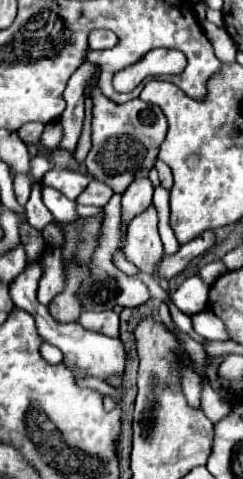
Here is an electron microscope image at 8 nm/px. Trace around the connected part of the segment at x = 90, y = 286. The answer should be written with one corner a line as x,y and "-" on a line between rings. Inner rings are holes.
113,195
111,201
105,205
101,235
99,235
97,247
93,251
93,261
91,261
91,277
85,279
77,291
77,299
85,311
105,311
105,309
113,309
113,307
139,307
149,299
149,289
145,287
145,283
141,279
127,277
111,261
111,255
117,251
117,247
121,243
119,209
121,209
121,197

